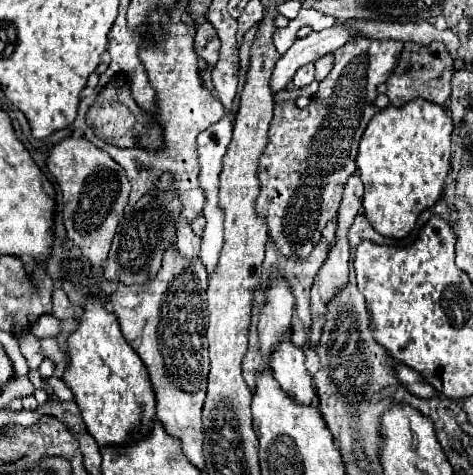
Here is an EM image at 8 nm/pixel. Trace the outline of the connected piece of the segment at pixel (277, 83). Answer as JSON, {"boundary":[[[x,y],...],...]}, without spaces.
{"boundary":[[[335,25],[331,29],[323,29],[319,33],[311,33],[303,39],[297,39],[287,49],[287,53],[279,59],[279,63],[275,67],[275,73],[271,79],[273,93],[279,93],[281,89],[285,89],[301,65],[307,65],[327,53],[333,53],[335,49],[339,49],[353,37],[355,37],[353,31],[345,29],[343,25]]]}

